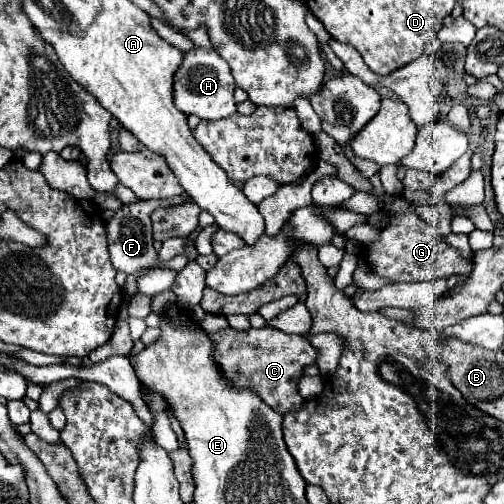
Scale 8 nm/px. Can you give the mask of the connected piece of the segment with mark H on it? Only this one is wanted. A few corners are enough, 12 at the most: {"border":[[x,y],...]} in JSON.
{"border":[[192,49],[174,75],[186,115],[236,113],[234,77],[212,49]]}

